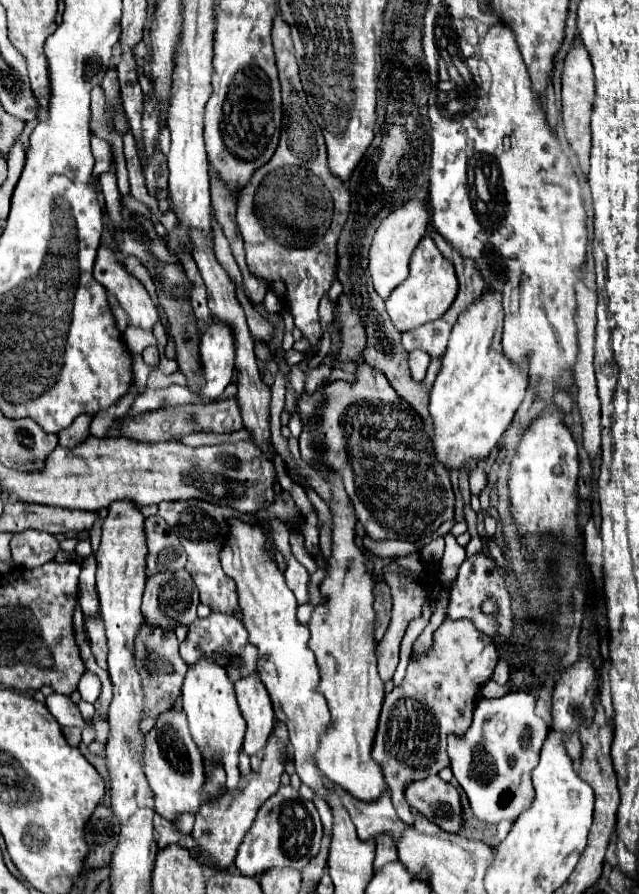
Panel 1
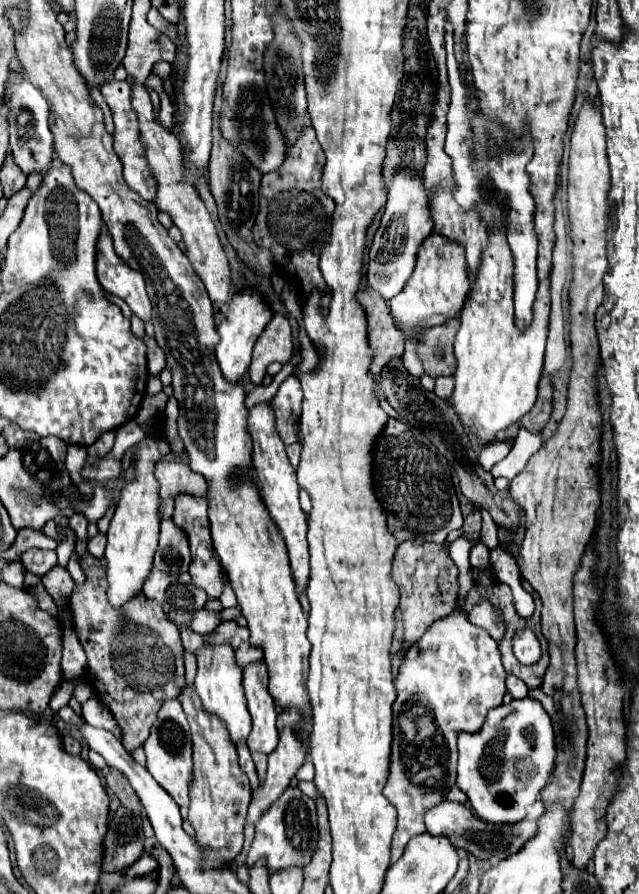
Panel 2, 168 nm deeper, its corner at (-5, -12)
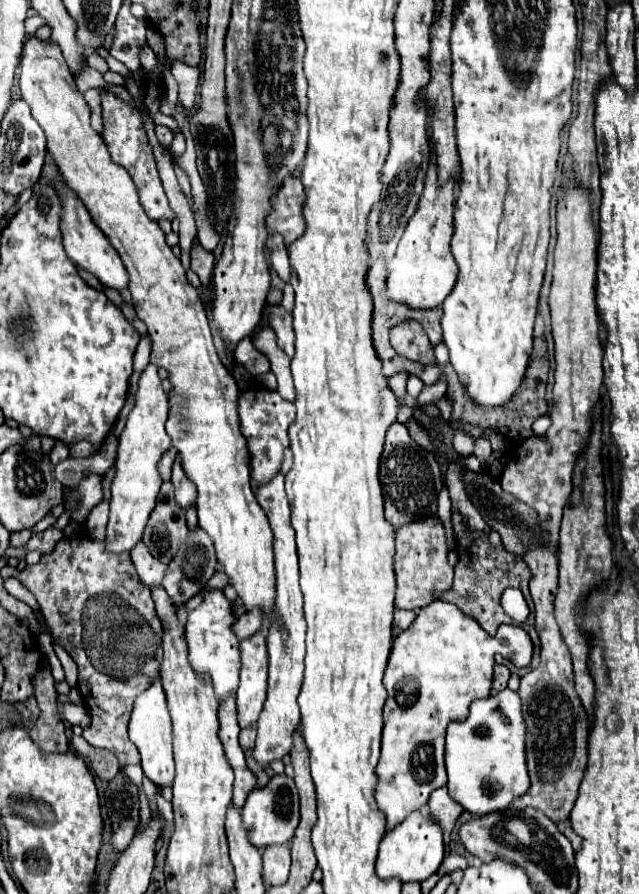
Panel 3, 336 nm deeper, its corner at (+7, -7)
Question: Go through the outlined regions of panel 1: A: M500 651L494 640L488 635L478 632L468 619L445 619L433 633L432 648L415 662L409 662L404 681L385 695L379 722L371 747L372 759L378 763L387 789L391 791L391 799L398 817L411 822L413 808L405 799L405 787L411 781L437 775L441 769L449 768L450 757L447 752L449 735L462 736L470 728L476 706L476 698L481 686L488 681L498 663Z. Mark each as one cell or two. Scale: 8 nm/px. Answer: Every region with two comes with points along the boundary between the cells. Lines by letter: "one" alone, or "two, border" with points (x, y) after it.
A: one

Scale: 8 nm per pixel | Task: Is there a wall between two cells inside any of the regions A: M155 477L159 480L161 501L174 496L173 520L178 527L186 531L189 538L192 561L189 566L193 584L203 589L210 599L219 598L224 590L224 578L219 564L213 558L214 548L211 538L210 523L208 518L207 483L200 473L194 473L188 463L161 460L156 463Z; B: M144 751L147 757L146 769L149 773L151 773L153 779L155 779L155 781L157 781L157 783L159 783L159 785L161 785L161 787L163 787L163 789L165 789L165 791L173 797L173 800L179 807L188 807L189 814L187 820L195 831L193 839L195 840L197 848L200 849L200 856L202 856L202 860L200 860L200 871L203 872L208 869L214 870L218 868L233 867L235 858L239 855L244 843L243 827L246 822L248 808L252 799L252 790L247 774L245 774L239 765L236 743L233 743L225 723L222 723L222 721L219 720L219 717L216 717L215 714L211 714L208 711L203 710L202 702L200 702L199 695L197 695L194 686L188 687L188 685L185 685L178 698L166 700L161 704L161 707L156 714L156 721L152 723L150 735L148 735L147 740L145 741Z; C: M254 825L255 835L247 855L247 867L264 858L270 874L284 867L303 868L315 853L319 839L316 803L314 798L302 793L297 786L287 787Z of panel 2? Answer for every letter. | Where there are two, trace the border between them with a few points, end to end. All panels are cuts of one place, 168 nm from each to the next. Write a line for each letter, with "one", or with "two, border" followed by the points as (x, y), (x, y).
A: two, border (174, 496), (180, 492), (186, 492), (205, 497)
B: two, border (178, 698), (188, 723), (191, 740), (192, 766), (188, 782), (188, 806)
C: one

